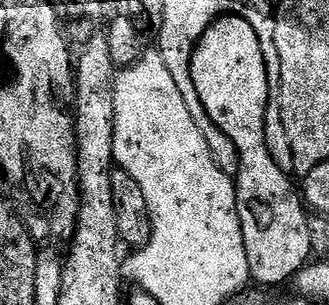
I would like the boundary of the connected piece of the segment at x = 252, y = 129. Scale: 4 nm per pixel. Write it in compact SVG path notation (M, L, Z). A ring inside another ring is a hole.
M221 16L212 22L196 44L191 60L191 80L194 82L196 98L211 118L212 124L234 143L238 150L239 170L234 178L236 185L237 212L241 222L243 242L248 258L251 279L257 285L276 288L291 281L304 265L313 259L310 248L310 233L307 226L309 213L301 193L292 185L293 177L284 172L270 154L265 136L265 112L268 109L269 86L262 58L261 43L254 28L241 16Z

